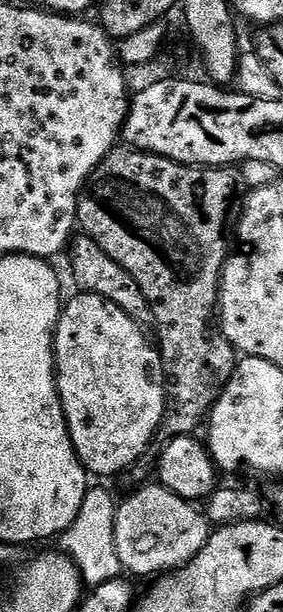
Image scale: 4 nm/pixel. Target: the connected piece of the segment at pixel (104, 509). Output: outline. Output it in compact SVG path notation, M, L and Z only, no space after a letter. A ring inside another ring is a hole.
M92 486L87 492L77 519L57 539L60 549L70 556L67 557L76 565L85 581L91 579L90 575L97 577L95 579L98 579L99 583L124 576L125 570L116 547L118 506L118 500L115 501L105 488Z

